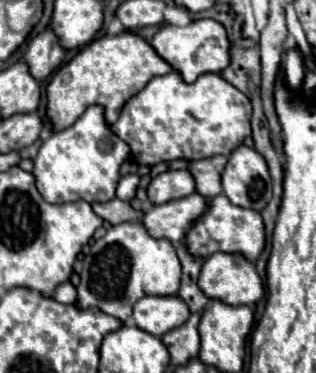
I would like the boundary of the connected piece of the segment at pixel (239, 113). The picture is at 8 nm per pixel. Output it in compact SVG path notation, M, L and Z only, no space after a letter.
M169 72L165 76L155 76L151 82L137 92L121 110L119 120L111 130L131 146L131 154L137 164L155 166L159 162L169 162L175 158L201 160L217 154L229 156L237 146L241 146L245 136L251 136L251 102L249 98L231 86L221 74L203 74L195 84L183 82L179 72Z

